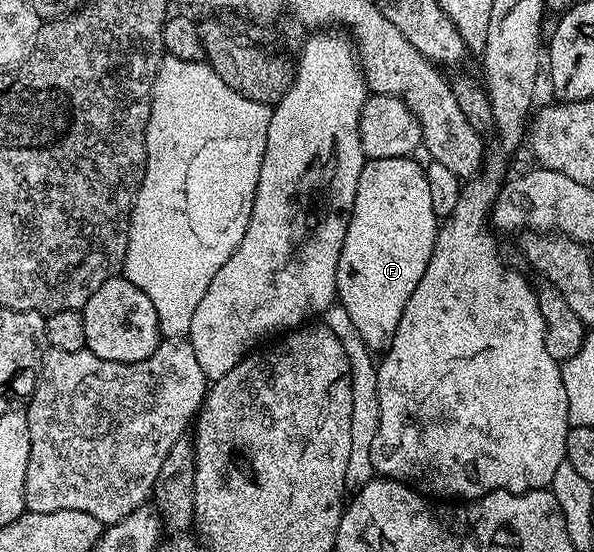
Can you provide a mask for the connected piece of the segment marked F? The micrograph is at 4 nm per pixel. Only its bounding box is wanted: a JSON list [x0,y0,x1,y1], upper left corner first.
[337,157,439,352]

